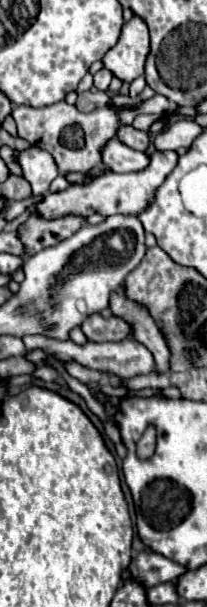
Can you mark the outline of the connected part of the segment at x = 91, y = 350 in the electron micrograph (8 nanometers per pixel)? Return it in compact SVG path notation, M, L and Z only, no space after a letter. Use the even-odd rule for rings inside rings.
M46 335L22 337L22 341L24 341L26 349L30 349L30 351L32 349L42 349L44 353L52 355L56 361L62 361L62 363L76 361L82 367L96 369L100 373L114 373L114 375L118 375L122 379L130 379L134 375L146 375L146 373L154 371L154 357L152 357L152 353L142 343L138 343L134 337L126 337L122 341L104 341L104 343L86 341L84 345L76 345L70 339L66 339L66 341L54 341L52 337L46 337Z

